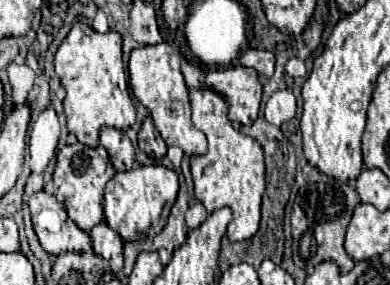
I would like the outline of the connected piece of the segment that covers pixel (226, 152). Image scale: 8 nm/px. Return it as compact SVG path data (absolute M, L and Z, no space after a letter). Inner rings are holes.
M207 88L189 90L191 108L193 108L193 126L201 130L209 140L209 150L205 156L191 156L191 176L195 182L195 196L203 202L207 212L229 206L233 210L233 220L227 228L229 240L247 240L251 238L261 220L261 196L265 192L265 162L263 162L263 148L261 144L241 134L233 128L231 120L227 118L227 102L225 98Z

